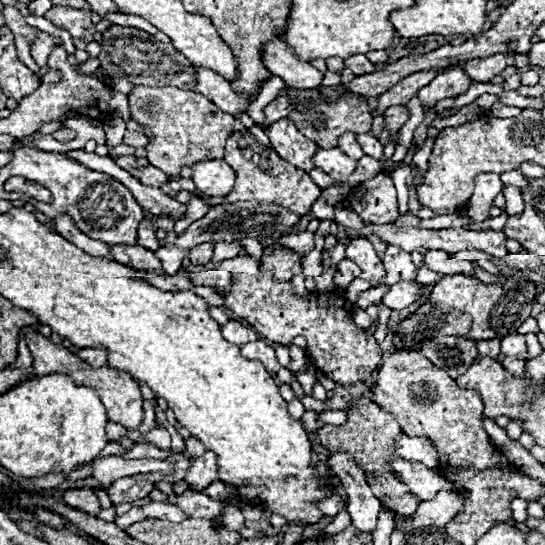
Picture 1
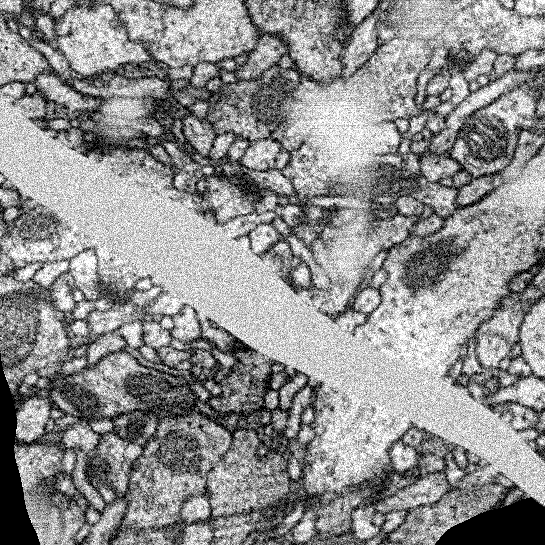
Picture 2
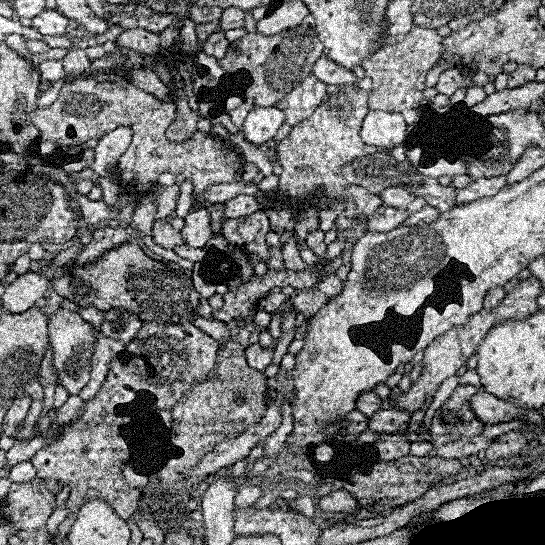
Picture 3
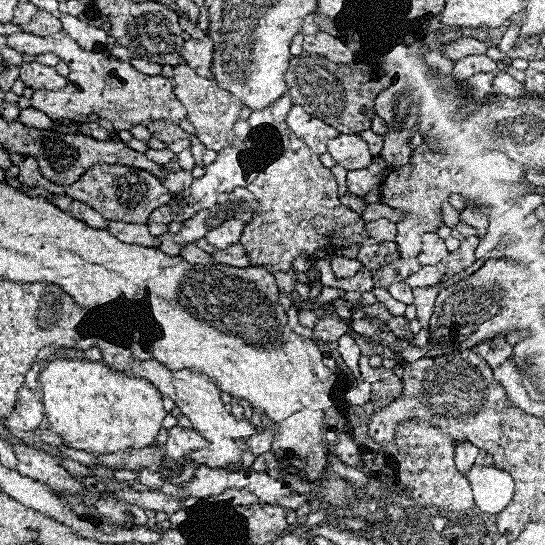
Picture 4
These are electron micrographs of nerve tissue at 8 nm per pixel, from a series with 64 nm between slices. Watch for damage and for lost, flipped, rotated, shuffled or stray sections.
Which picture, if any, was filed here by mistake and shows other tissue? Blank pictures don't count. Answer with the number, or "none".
none

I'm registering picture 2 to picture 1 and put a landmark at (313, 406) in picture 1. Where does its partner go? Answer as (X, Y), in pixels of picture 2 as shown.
(285, 435)

